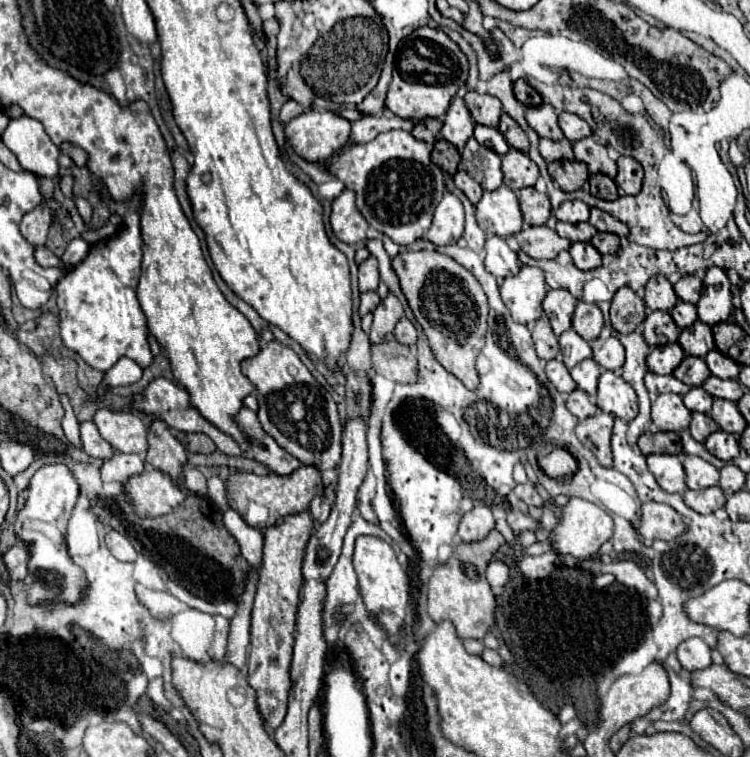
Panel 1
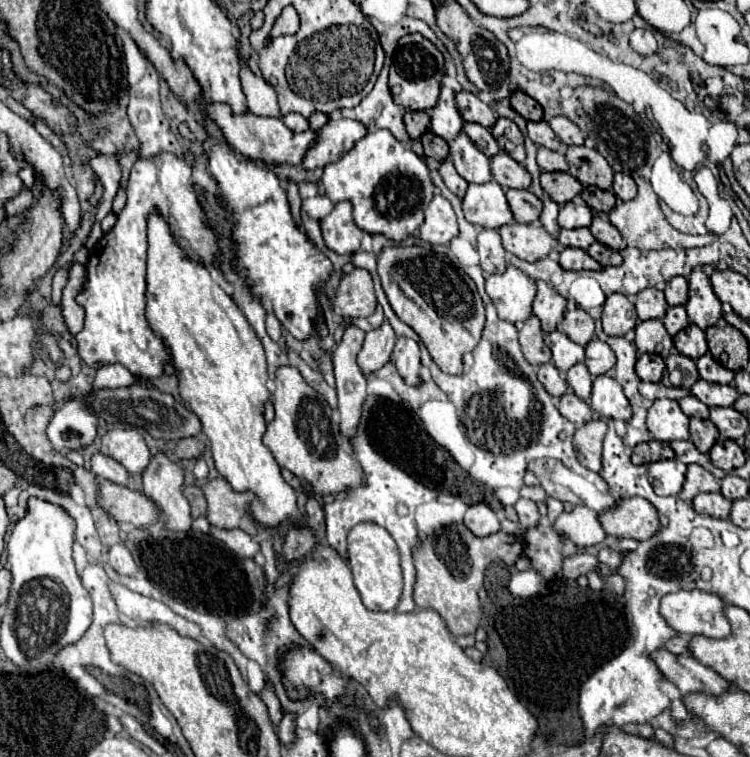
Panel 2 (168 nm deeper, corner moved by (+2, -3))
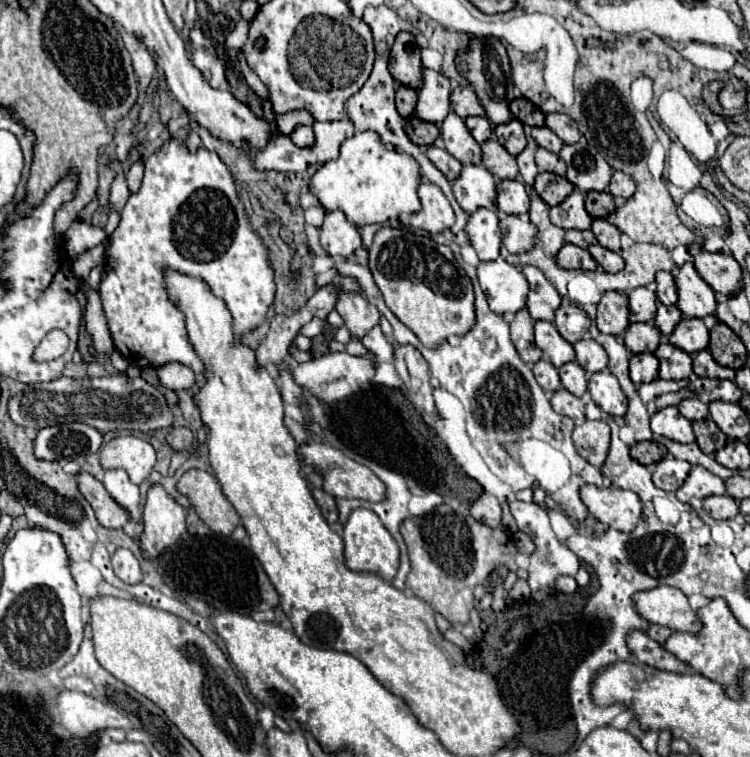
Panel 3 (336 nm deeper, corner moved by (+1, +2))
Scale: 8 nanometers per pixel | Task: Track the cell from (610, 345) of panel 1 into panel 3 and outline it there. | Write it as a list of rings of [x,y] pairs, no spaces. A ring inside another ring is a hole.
[[[583,338],[583,340],[575,342],[573,348],[577,354],[577,362],[581,364],[583,370],[599,372],[599,370],[607,368],[609,356],[605,356],[605,348],[601,348],[601,344],[597,344],[593,338]]]

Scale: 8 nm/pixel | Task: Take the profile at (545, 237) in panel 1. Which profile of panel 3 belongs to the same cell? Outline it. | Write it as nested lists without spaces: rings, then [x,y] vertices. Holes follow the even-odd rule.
[[[503,214],[499,218],[501,218],[501,232],[503,232],[503,246],[511,254],[529,252],[529,248],[533,248],[537,238],[537,228],[533,228],[533,222],[509,214]]]

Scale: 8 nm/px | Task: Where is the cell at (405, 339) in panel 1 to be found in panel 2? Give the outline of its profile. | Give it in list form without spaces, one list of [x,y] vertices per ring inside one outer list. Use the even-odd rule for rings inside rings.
[[[400,337],[396,341],[392,359],[394,359],[394,365],[400,373],[400,377],[408,385],[420,385],[420,349],[414,339]]]

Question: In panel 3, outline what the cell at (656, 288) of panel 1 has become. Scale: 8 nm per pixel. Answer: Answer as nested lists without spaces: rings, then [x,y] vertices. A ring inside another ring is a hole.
[[[635,288],[629,292],[631,322],[653,322],[657,314],[657,294],[649,288]]]

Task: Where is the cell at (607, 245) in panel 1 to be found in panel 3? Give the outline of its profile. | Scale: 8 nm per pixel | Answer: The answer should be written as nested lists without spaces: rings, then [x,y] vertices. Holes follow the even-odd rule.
[[[591,244],[591,246],[589,246],[589,252],[591,252],[591,256],[597,260],[597,264],[603,266],[605,272],[619,272],[619,270],[625,266],[623,258],[621,258],[617,252],[607,250],[607,248],[603,248],[601,244]]]

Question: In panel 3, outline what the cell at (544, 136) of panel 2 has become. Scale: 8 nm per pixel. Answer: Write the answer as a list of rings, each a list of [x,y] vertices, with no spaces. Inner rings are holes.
[[[537,126],[537,128],[533,128],[533,130],[531,130],[531,136],[537,140],[539,146],[543,146],[543,148],[547,148],[547,150],[551,150],[551,152],[559,152],[559,150],[563,148],[561,138],[559,138],[553,130],[549,130],[547,126]]]

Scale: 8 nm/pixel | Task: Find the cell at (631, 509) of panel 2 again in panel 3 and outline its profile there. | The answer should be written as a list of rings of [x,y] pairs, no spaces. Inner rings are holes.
[[[583,486],[581,500],[589,508],[591,516],[619,532],[633,532],[637,520],[643,516],[641,498],[631,490]]]

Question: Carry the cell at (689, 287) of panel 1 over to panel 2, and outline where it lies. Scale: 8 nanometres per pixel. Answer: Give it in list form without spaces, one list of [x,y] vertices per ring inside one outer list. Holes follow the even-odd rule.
[[[672,277],[666,283],[664,297],[668,305],[684,305],[688,301],[688,281],[684,277]]]

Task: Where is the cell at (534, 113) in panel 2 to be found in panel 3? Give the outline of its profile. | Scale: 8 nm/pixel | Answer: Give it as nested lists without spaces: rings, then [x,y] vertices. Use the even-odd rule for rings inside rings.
[[[515,98],[513,104],[509,104],[509,108],[511,108],[511,114],[523,124],[529,124],[529,126],[543,126],[545,124],[545,114],[531,100]]]

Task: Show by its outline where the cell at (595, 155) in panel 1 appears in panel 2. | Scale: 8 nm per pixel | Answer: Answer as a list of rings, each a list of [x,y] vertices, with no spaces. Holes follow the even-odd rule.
[[[568,147],[566,149],[566,161],[568,161],[568,173],[578,179],[584,187],[594,185],[598,189],[610,189],[612,187],[612,169],[606,163],[606,159],[596,151],[588,147]]]

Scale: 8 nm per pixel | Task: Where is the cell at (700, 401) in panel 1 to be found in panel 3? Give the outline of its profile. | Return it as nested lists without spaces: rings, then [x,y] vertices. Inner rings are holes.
[[[687,398],[687,400],[683,400],[679,406],[679,412],[687,418],[687,420],[703,420],[703,418],[707,418],[709,416],[709,406],[707,404],[703,404],[701,400],[697,400],[697,398]]]

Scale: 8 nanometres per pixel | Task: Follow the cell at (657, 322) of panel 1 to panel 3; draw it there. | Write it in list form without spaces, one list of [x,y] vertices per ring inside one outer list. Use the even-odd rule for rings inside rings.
[[[635,322],[629,324],[629,328],[625,330],[625,346],[635,354],[655,352],[659,342],[661,342],[661,332],[653,324]]]

